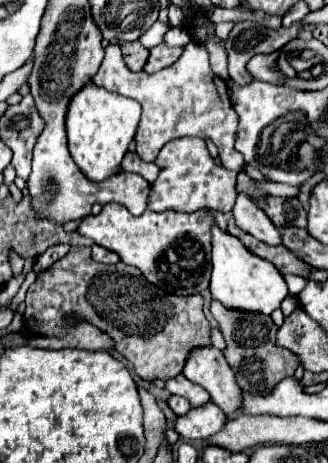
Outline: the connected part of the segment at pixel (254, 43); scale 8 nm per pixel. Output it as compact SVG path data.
M256 21L236 23L224 43L228 53L228 73L238 85L246 85L252 75L246 71L246 63L258 53L274 53L288 41L298 37L298 25L268 29Z

